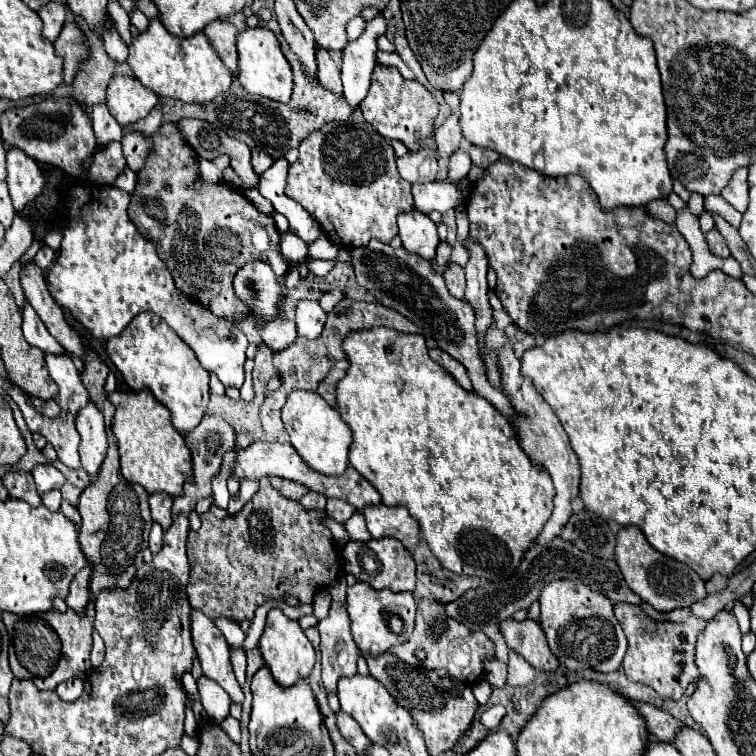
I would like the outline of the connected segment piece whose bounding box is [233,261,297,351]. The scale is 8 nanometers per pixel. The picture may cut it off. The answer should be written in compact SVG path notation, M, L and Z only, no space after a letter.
M263 261L247 263L245 267L241 267L237 271L237 275L233 279L233 289L237 291L237 297L249 307L249 311L251 311L251 315L255 319L255 329L261 335L263 343L271 351L281 351L281 349L289 347L295 341L295 337L297 337L295 323L283 317L283 311L281 311L281 305L279 305L281 299L285 299L285 293L287 293L285 279L287 279L287 275L283 277L283 283L279 283L277 275L273 275L271 265L263 263Z

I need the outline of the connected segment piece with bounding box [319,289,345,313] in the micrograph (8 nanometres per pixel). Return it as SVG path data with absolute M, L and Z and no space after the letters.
M337 289L337 291L329 291L329 293L323 293L321 299L319 299L319 305L325 309L325 313L329 313L341 299L345 297L345 291Z

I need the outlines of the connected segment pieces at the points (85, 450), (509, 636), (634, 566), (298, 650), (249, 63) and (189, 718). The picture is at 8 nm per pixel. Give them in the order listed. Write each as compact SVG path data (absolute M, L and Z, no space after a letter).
M89 401L85 407L79 409L75 425L81 435L81 445L79 445L81 465L91 477L97 477L109 447L103 413L97 409L97 405L93 405L93 401Z
M505 619L501 623L501 633L507 641L507 647L523 655L537 671L555 671L559 667L559 661L549 651L545 633L541 631L537 621Z
M623 527L617 533L617 547L615 547L615 561L627 581L627 585L649 605L653 605L657 611L667 613L673 609L685 609L693 603L707 597L705 581L687 565L655 551L641 529L637 527Z
M271 609L269 611L267 625L265 625L265 631L263 631L261 641L259 641L259 651L263 655L265 665L273 673L273 679L281 687L291 687L299 679L309 677L309 673L313 671L313 665L315 665L315 649L313 649L311 641L305 637L299 623L289 619L281 609Z
M259 25L255 29L247 27L237 37L237 49L239 49L239 83L253 95L261 95L279 103L289 103L293 93L293 71L287 57L281 51L275 33L265 25Z
M187 693L187 701L186 708L185 708L185 723L184 723L184 730L187 735L190 737L197 736L197 729L199 729L198 724L195 720L194 713L192 710L192 699L190 694Z

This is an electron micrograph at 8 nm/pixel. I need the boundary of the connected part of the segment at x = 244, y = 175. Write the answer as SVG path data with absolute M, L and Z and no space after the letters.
M183 119L181 129L183 129L185 141L195 149L195 153L201 159L211 161L217 155L225 153L225 155L229 155L233 169L243 179L245 189L257 187L259 175L253 171L253 167L249 163L251 155L249 155L249 147L245 143L229 137L221 129L209 125L209 123L201 121L201 119Z

